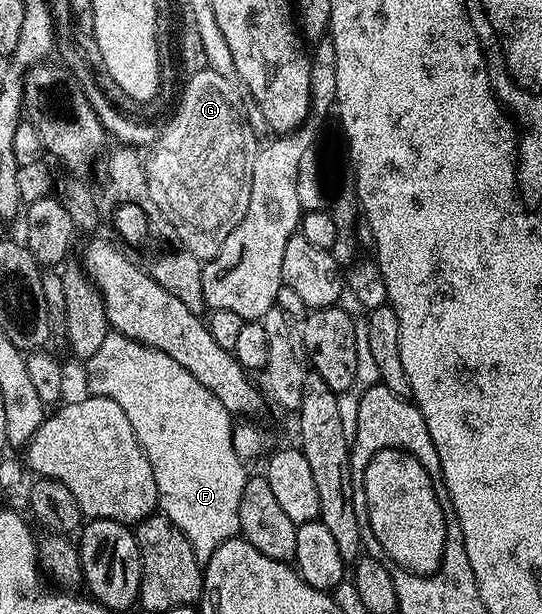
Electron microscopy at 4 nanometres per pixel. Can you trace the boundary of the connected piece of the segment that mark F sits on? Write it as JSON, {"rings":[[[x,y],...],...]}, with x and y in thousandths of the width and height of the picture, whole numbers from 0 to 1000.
{"rings":[[[207,539],[194,550],[194,557],[186,557],[186,565],[179,568],[179,577],[172,577],[172,583],[157,588],[157,599],[161,599],[159,637],[172,645],[208,648],[208,655],[216,655],[216,661],[223,661],[223,668],[231,668],[231,681],[238,681],[238,694],[245,694],[245,707],[253,707],[253,720],[262,726],[264,736],[275,746],[275,759],[282,759],[282,779],[290,785],[293,827],[299,839],[312,842],[315,852],[327,857],[327,863],[334,863],[341,870],[341,876],[349,876],[365,912],[371,915],[382,914],[400,896],[400,889],[408,889],[417,879],[432,879],[443,871],[441,826],[445,824],[445,798],[452,798],[452,785],[459,769],[458,764],[448,764],[448,759],[452,759],[450,751],[441,746],[430,726],[428,673],[419,671],[415,661],[408,661],[408,655],[400,655],[400,648],[393,648],[393,642],[386,642],[386,635],[378,635],[378,629],[371,629],[371,622],[363,622],[363,616],[356,616],[356,609],[349,609],[349,603],[341,603],[341,596],[334,596],[334,590],[319,590],[319,583],[312,583],[312,577],[304,577],[288,567],[277,567],[245,550],[227,547],[216,539]]]}

